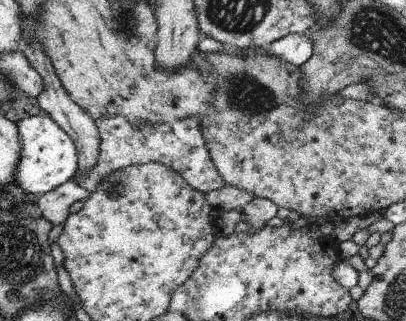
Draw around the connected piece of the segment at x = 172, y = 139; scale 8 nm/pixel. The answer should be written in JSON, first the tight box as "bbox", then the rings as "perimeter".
{"bbox":[73,116,223,194],"perimeter":[[[121,116],[101,117],[94,121],[98,131],[98,156],[96,164],[83,174],[75,173],[73,181],[91,193],[105,176],[118,169],[135,164],[159,162],[168,168],[173,168],[189,187],[200,191],[202,194],[218,190],[223,183],[219,172],[215,169],[208,154],[202,133],[199,133],[197,121],[193,117],[179,119],[173,123],[135,124]]]}

